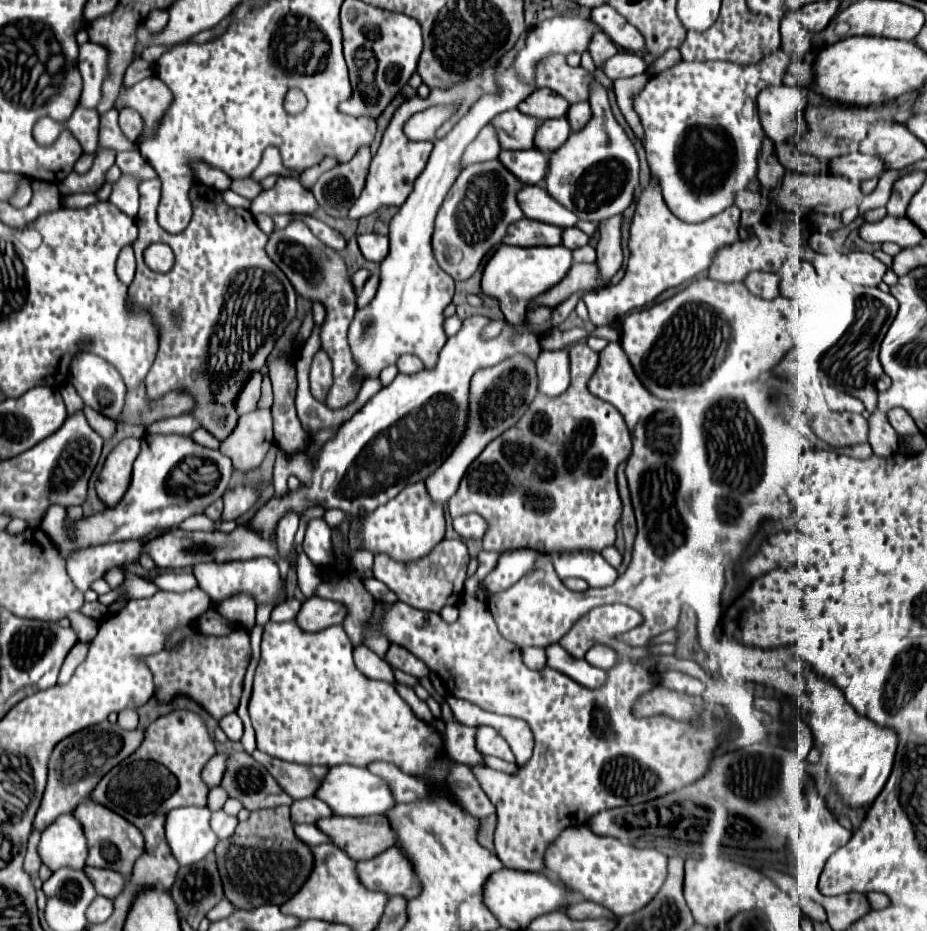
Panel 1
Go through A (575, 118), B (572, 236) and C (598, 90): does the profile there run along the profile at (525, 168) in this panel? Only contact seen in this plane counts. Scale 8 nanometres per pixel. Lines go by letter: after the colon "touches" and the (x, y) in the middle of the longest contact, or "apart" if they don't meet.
A: apart
B: apart
C: touches (547, 168)

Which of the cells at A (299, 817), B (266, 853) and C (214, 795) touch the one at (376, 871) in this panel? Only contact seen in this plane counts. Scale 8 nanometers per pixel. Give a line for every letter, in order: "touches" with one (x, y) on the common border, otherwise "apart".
A: apart
B: apart
C: apart

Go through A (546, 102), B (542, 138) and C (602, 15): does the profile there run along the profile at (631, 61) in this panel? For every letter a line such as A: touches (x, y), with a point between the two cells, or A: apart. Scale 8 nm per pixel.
A: apart
B: apart
C: touches (631, 51)

